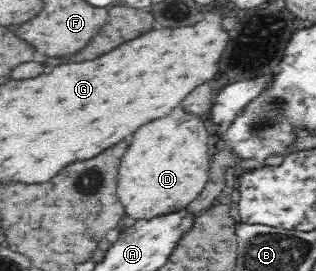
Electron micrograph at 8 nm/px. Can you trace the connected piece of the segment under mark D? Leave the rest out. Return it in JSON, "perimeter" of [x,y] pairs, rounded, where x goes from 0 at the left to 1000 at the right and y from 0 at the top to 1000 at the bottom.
{"perimeter":[[[573,399],[440,472],[389,568],[373,635],[370,731],[396,790],[415,812],[484,812],[585,775],[655,679],[668,594],[655,554],[646,435],[585,421]]]}

